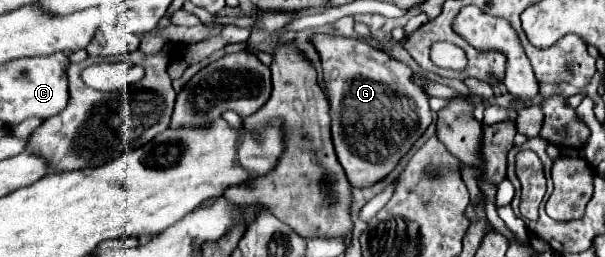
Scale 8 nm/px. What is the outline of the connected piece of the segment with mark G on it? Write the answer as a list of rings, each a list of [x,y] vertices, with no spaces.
[[[314,35],[312,41],[322,57],[338,161],[354,187],[372,187],[398,165],[430,125],[430,95],[412,81],[414,71],[408,65],[362,39]]]

